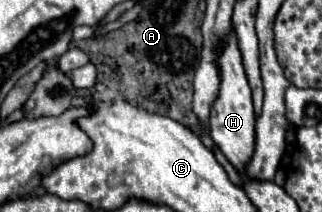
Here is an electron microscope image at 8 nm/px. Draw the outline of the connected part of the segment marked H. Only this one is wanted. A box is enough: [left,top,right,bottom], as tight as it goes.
[211,33,255,173]

